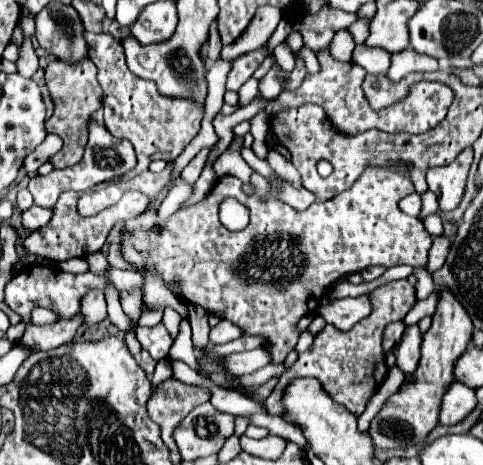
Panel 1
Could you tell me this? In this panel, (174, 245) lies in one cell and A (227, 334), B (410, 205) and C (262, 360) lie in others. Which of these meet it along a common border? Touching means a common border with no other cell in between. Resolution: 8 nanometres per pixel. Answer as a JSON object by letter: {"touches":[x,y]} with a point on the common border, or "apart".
{"A":{"touches":[236,324]},"B":{"touches":[402,210]},"C":{"touches":[268,353]}}

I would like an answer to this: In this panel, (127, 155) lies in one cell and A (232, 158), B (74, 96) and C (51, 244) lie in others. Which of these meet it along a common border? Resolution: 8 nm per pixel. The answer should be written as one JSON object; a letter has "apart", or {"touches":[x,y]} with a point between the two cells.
{"A":"apart","B":{"touches":[83,151]},"C":{"touches":[57,199]}}

